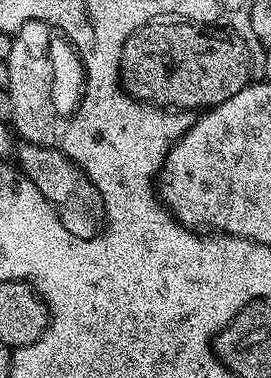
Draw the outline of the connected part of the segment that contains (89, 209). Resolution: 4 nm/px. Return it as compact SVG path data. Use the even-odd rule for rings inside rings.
M22 141L16 147L16 158L21 173L31 180L31 184L35 184L35 188L39 188L39 192L48 200L52 210L59 216L63 228L67 228L67 232L71 232L71 236L76 238L97 237L105 220L105 209L97 191L97 183L92 182L73 163L70 155L60 154L52 148Z

